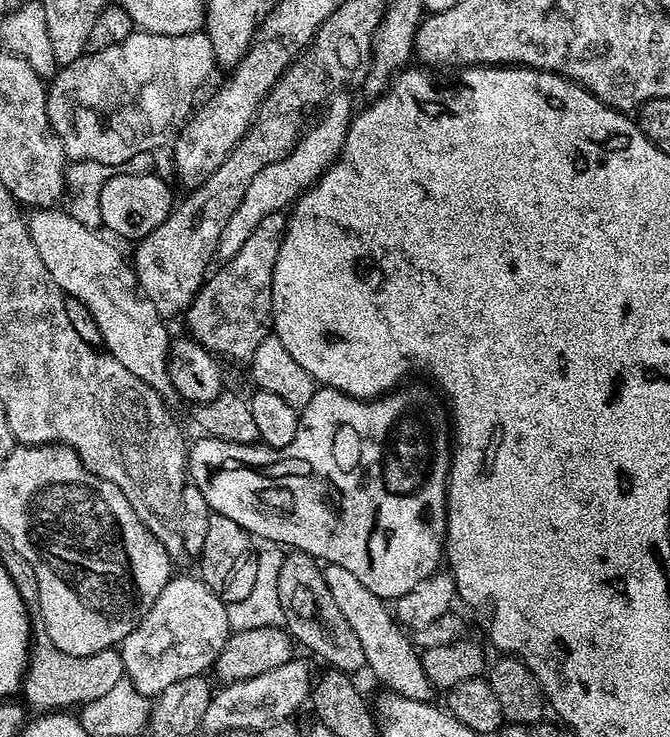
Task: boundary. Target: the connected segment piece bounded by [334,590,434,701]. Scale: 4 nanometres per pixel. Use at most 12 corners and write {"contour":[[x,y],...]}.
{"contour":[[371,590],[334,595],[367,671],[389,693],[431,701],[420,652]]}

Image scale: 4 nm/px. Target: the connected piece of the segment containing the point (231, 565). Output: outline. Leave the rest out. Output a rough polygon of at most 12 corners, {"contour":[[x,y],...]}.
{"contour":[[208,517],[199,578],[226,605],[253,589],[254,538]]}

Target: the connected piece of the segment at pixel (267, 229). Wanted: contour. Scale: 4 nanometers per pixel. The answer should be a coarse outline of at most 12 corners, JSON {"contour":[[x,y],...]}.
{"contour":[[266,214],[205,279],[186,332],[251,361],[273,331],[274,262],[287,228]]}

